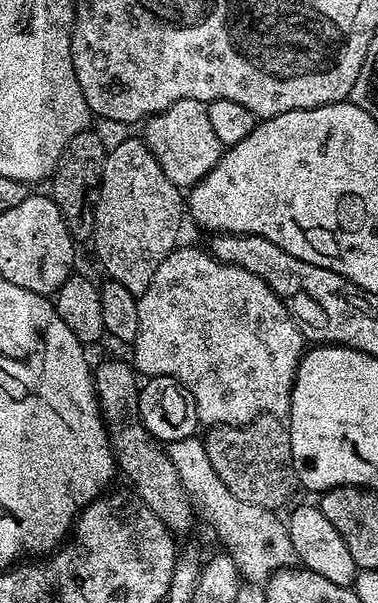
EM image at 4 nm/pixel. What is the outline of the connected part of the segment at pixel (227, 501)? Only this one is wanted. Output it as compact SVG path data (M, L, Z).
M191 436L168 444L170 460L177 468L183 488L192 502L199 508L200 516L211 525L221 541L224 552L237 565L240 578L248 584L264 584L273 572L283 567L296 566L298 555L293 549L290 526L270 507L251 505L239 497L233 497L225 484L217 476L217 471L209 462L202 438Z

